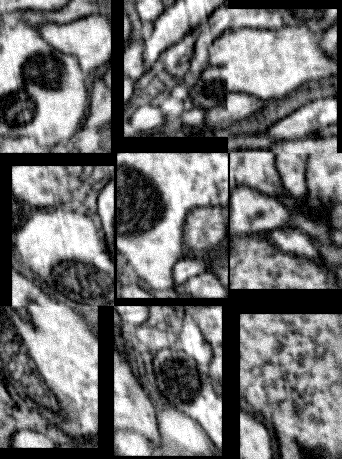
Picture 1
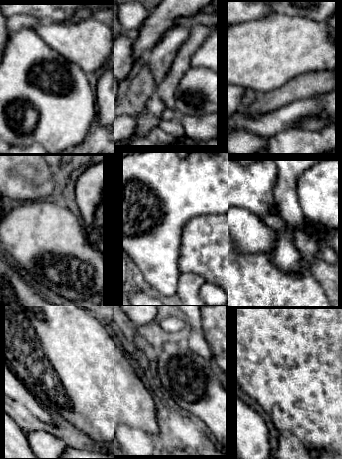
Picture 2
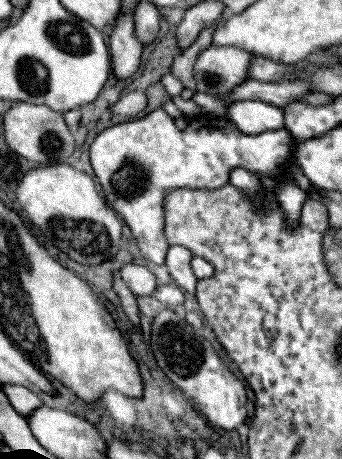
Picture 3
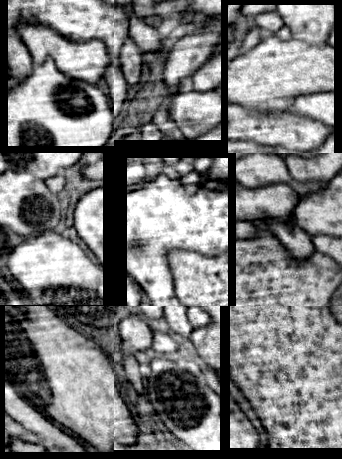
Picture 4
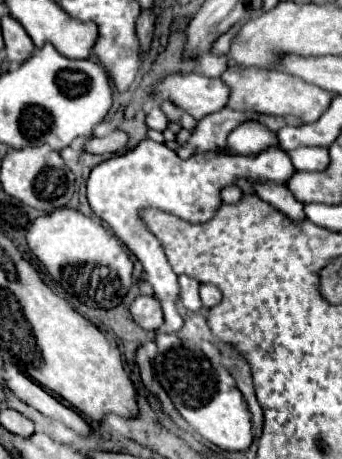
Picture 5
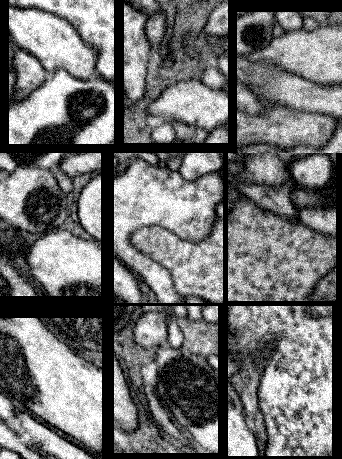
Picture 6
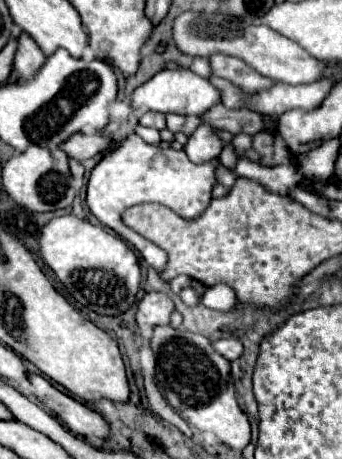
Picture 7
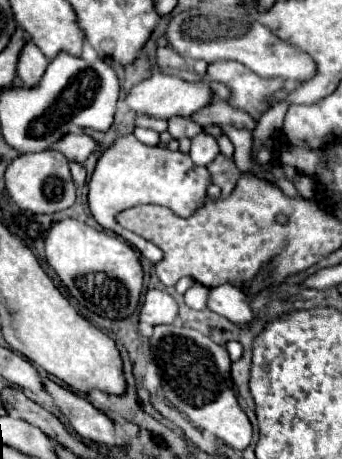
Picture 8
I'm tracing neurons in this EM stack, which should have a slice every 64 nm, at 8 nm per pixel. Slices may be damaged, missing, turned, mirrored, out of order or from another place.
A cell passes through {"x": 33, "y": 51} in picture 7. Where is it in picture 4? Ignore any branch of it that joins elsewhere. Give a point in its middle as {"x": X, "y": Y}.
{"x": 16, "y": 52}

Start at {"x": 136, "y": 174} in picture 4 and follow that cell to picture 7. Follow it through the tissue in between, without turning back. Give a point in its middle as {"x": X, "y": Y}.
{"x": 81, "y": 147}

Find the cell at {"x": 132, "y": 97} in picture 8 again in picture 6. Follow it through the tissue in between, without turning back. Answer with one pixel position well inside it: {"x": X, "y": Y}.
{"x": 191, "y": 103}

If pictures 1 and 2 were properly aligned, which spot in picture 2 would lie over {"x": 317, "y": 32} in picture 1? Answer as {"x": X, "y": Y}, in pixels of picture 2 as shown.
{"x": 314, "y": 25}

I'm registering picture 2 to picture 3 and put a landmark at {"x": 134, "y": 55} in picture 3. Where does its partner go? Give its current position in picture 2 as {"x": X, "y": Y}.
{"x": 114, "y": 81}

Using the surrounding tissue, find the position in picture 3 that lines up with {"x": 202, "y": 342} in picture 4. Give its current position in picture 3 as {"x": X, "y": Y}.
{"x": 206, "y": 293}

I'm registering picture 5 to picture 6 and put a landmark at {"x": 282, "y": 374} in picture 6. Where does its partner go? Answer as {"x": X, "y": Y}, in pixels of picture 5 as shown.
{"x": 279, "y": 360}

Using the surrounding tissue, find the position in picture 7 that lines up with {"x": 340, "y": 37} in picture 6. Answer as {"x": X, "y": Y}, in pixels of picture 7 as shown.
{"x": 337, "y": 10}

